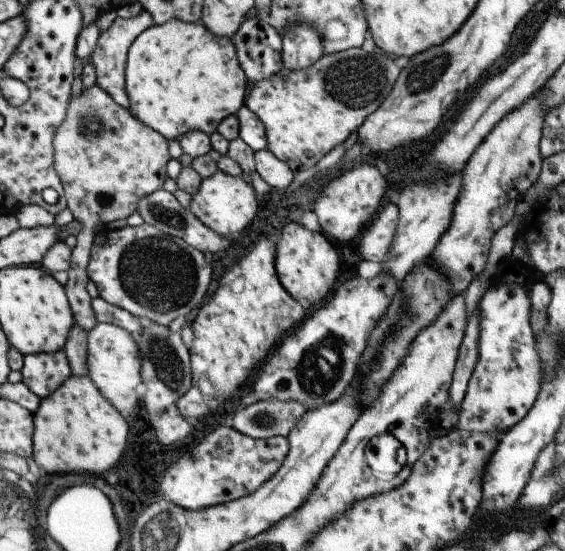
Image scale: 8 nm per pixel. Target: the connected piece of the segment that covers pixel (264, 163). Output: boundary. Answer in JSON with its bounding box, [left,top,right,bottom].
[253,148,294,189]

